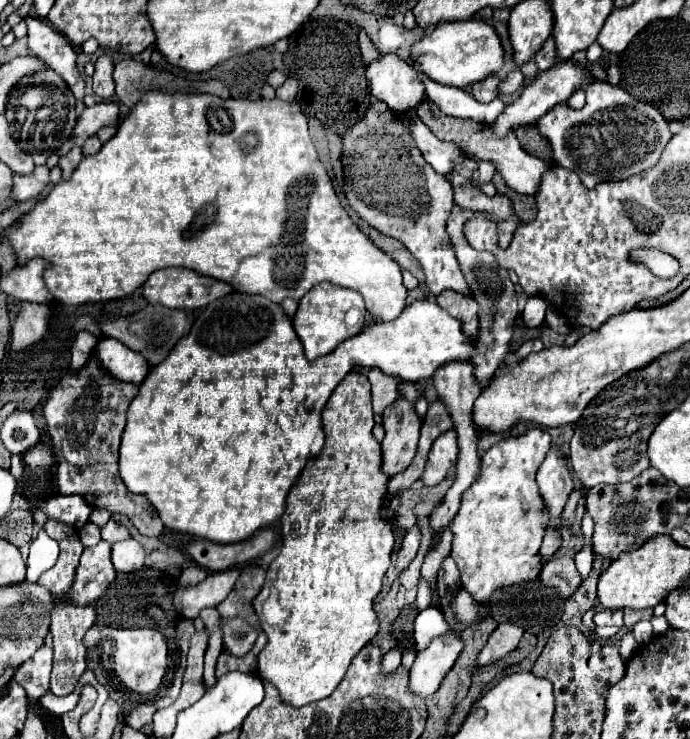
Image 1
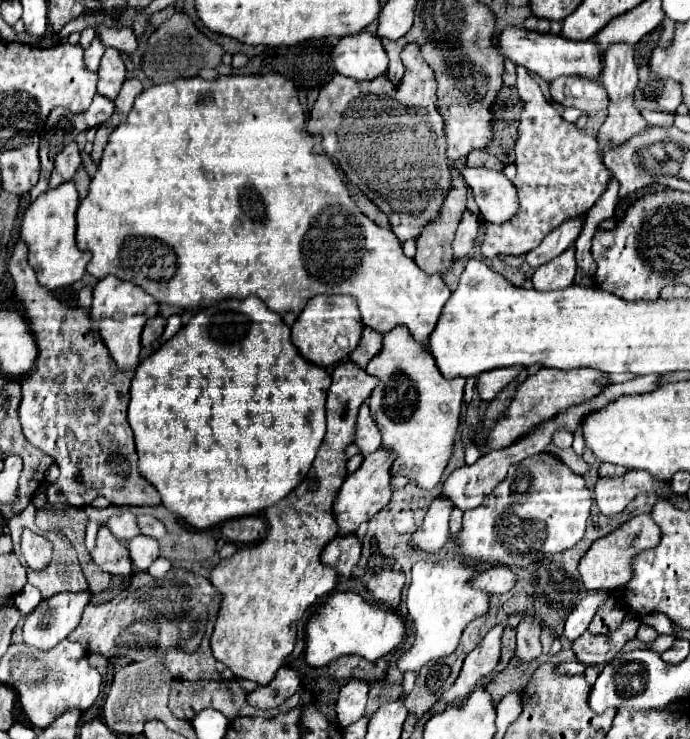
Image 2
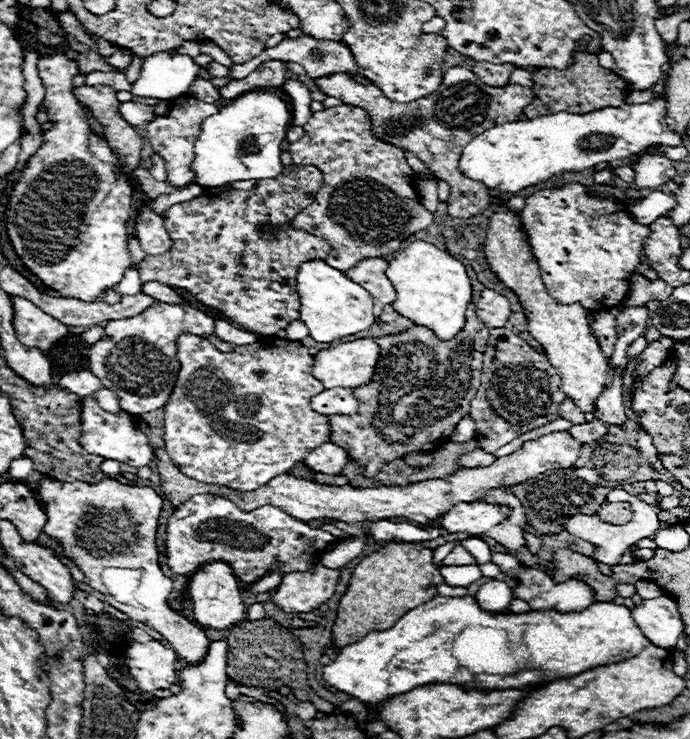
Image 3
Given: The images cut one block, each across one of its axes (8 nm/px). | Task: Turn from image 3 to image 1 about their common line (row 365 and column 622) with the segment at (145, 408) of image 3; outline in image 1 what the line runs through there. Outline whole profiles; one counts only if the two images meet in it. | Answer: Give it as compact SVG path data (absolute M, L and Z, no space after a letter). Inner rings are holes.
M592 82L584 92L584 108L574 110L568 104L558 104L538 120L540 134L554 146L556 164L574 170L584 186L630 178L658 164L664 150L660 140L670 140L674 134L668 128L668 120L652 104L640 100L626 104L624 90L608 82Z

